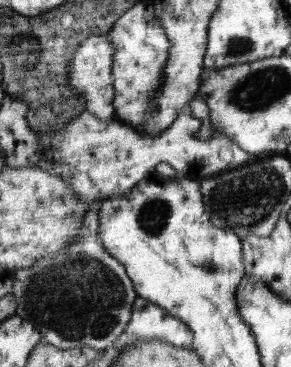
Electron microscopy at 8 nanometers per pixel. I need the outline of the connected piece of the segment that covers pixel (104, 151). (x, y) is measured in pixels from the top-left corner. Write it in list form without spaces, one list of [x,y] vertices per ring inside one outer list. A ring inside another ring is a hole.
[[[87,109],[71,121],[71,125],[59,135],[55,135],[53,149],[41,157],[41,165],[53,174],[59,174],[77,191],[77,197],[87,205],[96,206],[97,199],[120,196],[144,179],[147,173],[153,173],[157,163],[165,161],[182,175],[195,180],[230,171],[252,158],[245,149],[231,141],[221,133],[215,125],[211,125],[213,137],[198,139],[195,135],[203,123],[188,112],[177,116],[171,128],[165,129],[161,135],[141,135],[136,128],[118,120],[103,121]]]

